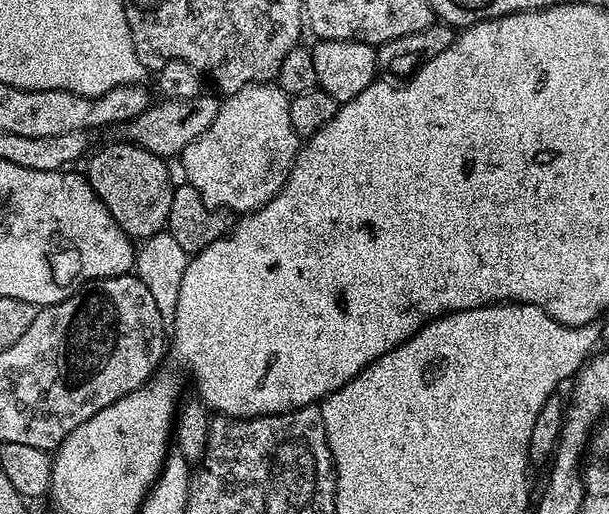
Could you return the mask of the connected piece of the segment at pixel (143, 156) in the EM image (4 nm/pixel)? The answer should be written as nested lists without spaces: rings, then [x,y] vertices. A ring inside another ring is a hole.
[[[132,142],[109,144],[88,157],[89,185],[99,194],[103,206],[119,222],[119,226],[134,241],[142,242],[166,231],[171,214],[171,198],[175,180],[169,177],[164,159]],[[93,156],[93,157],[92,157]]]

